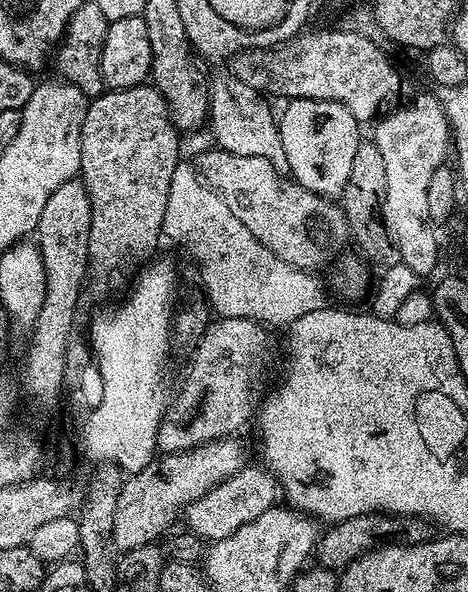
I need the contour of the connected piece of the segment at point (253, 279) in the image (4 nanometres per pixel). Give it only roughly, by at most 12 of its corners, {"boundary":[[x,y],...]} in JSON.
{"boundary":[[193,164],[162,232],[202,264],[218,317],[289,327],[327,308],[272,255]]}

